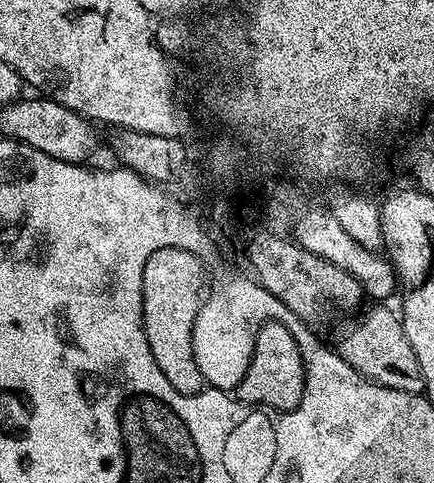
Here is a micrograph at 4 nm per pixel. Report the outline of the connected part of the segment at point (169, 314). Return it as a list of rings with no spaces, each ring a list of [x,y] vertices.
[[[161,248],[144,265],[144,328],[148,346],[163,376],[184,395],[200,393],[205,386],[192,348],[192,326],[203,303],[202,288],[205,288],[204,263],[189,250]]]

